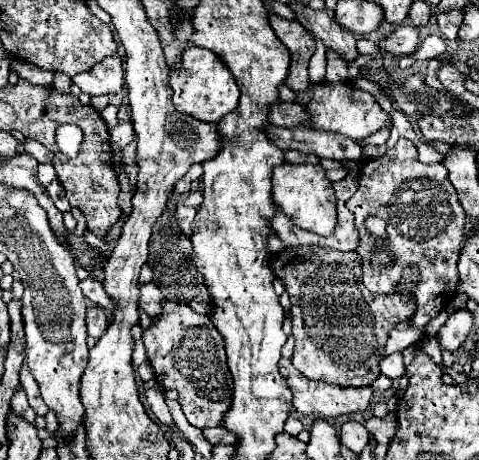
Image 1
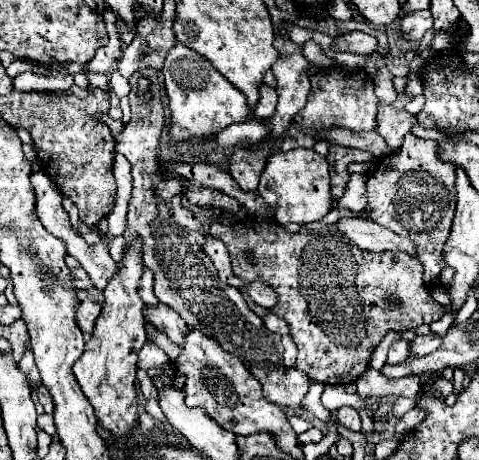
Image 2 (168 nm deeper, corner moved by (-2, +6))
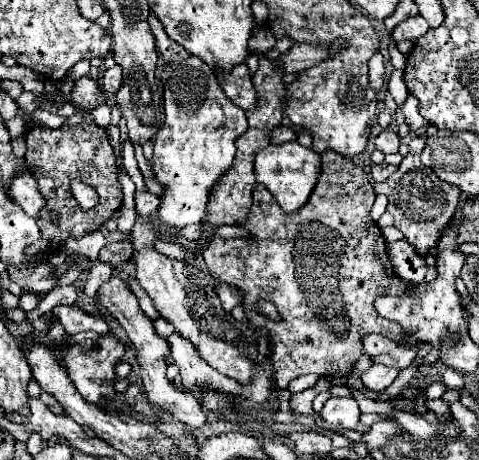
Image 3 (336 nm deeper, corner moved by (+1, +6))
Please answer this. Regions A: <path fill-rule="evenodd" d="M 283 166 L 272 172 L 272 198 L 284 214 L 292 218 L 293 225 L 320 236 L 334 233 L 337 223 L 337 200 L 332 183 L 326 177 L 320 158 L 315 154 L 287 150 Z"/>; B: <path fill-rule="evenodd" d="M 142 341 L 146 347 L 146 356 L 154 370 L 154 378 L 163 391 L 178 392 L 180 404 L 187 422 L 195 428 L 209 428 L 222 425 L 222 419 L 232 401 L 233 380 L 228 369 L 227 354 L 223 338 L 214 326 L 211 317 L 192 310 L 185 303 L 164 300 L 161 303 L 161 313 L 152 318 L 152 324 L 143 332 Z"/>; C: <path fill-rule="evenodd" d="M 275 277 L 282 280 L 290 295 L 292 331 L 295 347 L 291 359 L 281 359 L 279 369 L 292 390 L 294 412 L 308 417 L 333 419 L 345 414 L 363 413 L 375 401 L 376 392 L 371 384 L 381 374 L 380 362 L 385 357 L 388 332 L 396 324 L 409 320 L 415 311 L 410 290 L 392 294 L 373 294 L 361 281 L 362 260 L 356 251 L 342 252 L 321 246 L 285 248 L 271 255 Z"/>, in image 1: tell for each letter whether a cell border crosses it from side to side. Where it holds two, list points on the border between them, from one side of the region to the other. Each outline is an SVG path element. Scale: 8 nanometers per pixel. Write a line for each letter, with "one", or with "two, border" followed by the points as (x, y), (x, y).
A: two, border (285, 163), (302, 164), (319, 165)
B: one
C: two, border (291, 359), (291, 363), (309, 379), (332, 383), (342, 387), (370, 385)

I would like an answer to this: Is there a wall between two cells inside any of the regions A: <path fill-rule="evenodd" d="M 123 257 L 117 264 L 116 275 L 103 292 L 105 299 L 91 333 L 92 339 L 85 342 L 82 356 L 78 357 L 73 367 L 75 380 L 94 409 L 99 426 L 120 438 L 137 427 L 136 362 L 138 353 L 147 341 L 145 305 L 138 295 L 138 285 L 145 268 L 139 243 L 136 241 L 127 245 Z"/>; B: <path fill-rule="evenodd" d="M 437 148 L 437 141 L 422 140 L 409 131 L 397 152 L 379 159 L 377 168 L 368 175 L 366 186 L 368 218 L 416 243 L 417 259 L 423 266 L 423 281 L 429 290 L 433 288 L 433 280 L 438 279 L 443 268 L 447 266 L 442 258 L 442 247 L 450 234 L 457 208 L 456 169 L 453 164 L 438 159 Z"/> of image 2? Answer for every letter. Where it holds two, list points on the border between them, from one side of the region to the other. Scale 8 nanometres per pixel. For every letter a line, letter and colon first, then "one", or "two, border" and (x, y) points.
A: one
B: one

